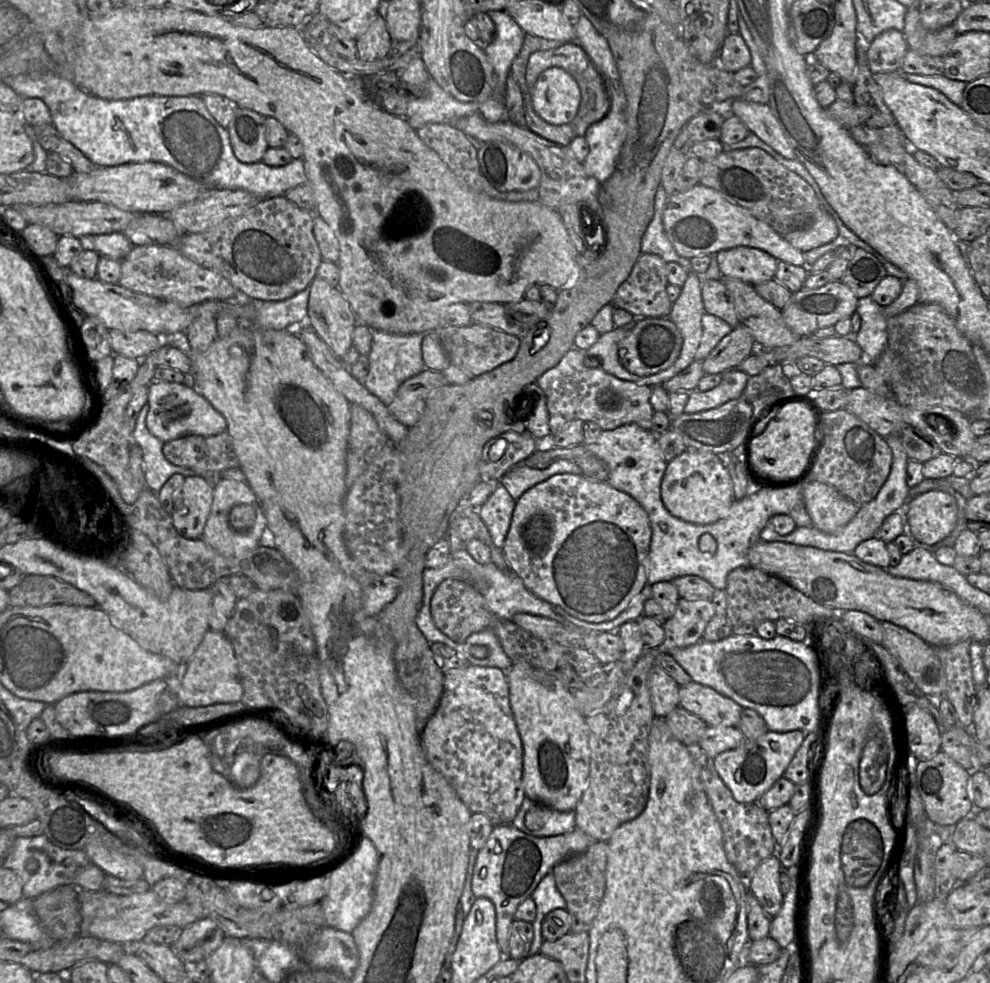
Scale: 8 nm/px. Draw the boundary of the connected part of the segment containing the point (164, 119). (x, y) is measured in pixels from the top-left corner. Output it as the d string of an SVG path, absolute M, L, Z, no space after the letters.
M29 72L26 74L19 74L10 76L1 80L8 85L16 94L22 98L38 98L41 99L48 107L52 124L60 135L71 144L73 144L78 150L80 150L96 167L110 167L118 166L127 163L144 163L144 162L159 162L172 167L178 172L188 176L189 178L199 182L208 189L241 189L245 190L256 198L263 200L273 197L283 196L289 189L303 185L307 183L306 175L304 171L304 165L302 158L292 159L290 163L285 166L273 167L264 164L262 161L257 163L242 163L234 155L230 144L229 133L226 128L222 127L209 113L201 96L140 96L131 99L123 100L106 100L87 93L83 89L76 86L71 81L60 77L53 72Z

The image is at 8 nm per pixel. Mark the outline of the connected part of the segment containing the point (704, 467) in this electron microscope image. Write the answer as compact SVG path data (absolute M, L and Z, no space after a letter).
M686 449L667 462L661 482L661 499L671 515L685 522L707 525L726 517L734 503L734 493L725 459L712 452Z

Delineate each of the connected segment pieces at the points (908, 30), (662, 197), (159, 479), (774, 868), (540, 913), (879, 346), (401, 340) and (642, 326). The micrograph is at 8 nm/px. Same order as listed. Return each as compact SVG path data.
M908 8L902 32L909 50L935 57L943 57L958 36L953 24L937 31L927 30L922 25L918 8Z
M660 184L654 198L654 214L641 240L641 253L659 255L666 262L677 262L687 273L693 271L690 259L680 256L669 240L663 224L667 193Z
M146 403L137 417L133 438L142 450L147 487L158 493L172 475L178 473L187 477L195 475L195 473L189 468L172 464L164 457L162 452L164 442L151 434L147 428L146 417L148 411L149 405Z
M777 853L761 862L747 882L750 893L758 900L764 912L774 917L780 910L784 895L779 887L782 865Z
M547 873L531 894L531 898L536 904L536 918L533 921L534 938L528 956L540 952L540 947L544 941L542 936L542 923L546 915L555 909L566 909L567 903L559 892L554 874Z
M871 296L859 299L856 313L858 313L861 318L861 328L855 337L851 335L847 337L852 337L858 346L862 349L865 359L867 361L871 361L874 364L888 347L888 318L886 318L884 315L884 307L877 304Z
M372 330L371 350L367 354L369 370L362 384L386 406L392 402L396 391L403 382L425 369L421 350L421 343L425 334L427 333L399 335Z
M638 318L633 328L618 343L618 357L630 373L648 376L672 366L679 357L683 343L682 335L669 318Z

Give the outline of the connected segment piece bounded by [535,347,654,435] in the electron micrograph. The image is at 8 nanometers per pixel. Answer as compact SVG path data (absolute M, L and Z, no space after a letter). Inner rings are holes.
M572 347L556 366L535 381L546 397L551 435L573 420L594 422L604 431L630 423L651 430L654 413L650 404L651 387L618 379L600 367L586 367L584 358L585 350Z

